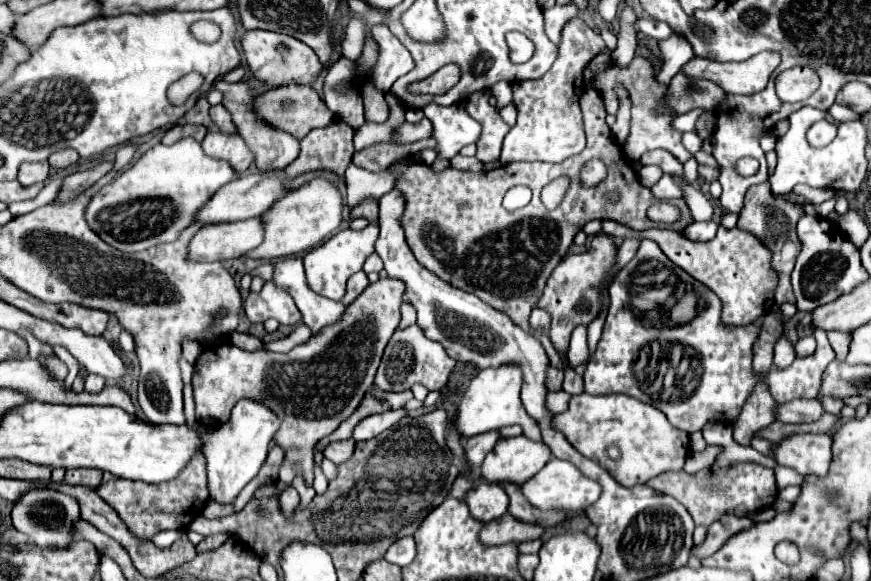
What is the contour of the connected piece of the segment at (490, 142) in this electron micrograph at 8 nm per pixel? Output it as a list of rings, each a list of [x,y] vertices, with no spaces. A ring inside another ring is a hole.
[[[490,91],[472,93],[464,101],[464,109],[472,119],[476,119],[482,125],[482,133],[476,141],[476,159],[482,163],[498,161],[502,139],[510,131],[510,127],[502,121],[498,109],[490,105]]]

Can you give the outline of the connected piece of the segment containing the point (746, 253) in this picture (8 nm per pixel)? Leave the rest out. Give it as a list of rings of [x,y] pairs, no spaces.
[[[602,221],[602,233],[616,237],[616,239],[652,239],[660,245],[660,249],[668,255],[672,263],[682,267],[686,273],[696,277],[700,283],[708,285],[712,291],[718,293],[722,299],[722,321],[726,325],[748,325],[758,321],[764,313],[770,311],[774,305],[774,287],[776,287],[776,275],[770,269],[770,255],[768,249],[750,233],[734,227],[724,229],[720,227],[716,237],[706,243],[690,241],[684,237],[684,233],[672,231],[672,229],[646,229],[646,231],[634,231],[626,225],[620,225],[616,221]]]

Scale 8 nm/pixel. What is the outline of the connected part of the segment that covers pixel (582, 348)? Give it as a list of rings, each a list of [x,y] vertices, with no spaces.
[[[580,325],[572,331],[572,339],[570,339],[570,347],[568,347],[566,355],[568,355],[568,361],[572,361],[572,367],[586,361],[588,345],[586,345],[586,327],[584,325]]]

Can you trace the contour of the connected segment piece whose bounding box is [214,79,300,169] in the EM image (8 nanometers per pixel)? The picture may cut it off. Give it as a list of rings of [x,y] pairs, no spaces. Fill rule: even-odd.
[[[218,79],[214,83],[214,89],[224,95],[222,105],[230,111],[232,121],[234,121],[238,133],[244,137],[244,141],[248,141],[248,145],[252,145],[252,153],[256,157],[256,167],[260,167],[260,169],[284,169],[286,165],[290,165],[298,157],[298,153],[300,153],[300,141],[294,139],[290,133],[268,125],[254,111],[254,95],[252,95],[250,83],[246,83],[246,81],[226,83],[226,81]]]

